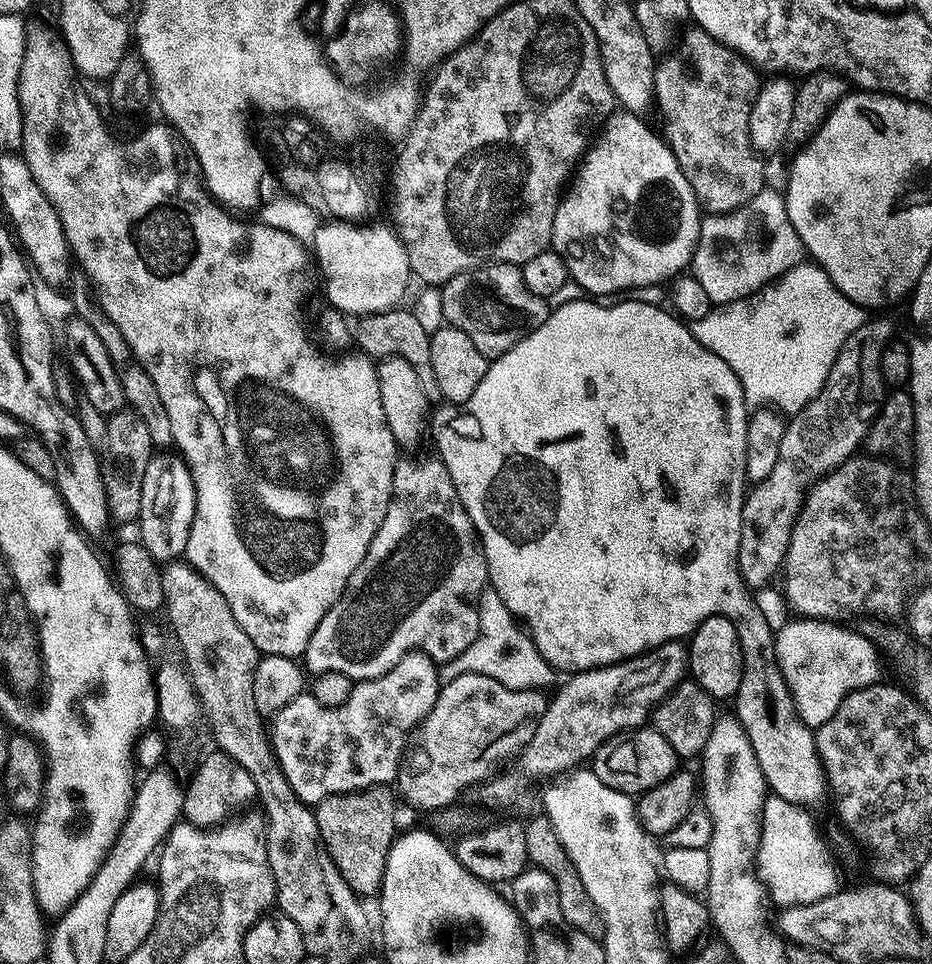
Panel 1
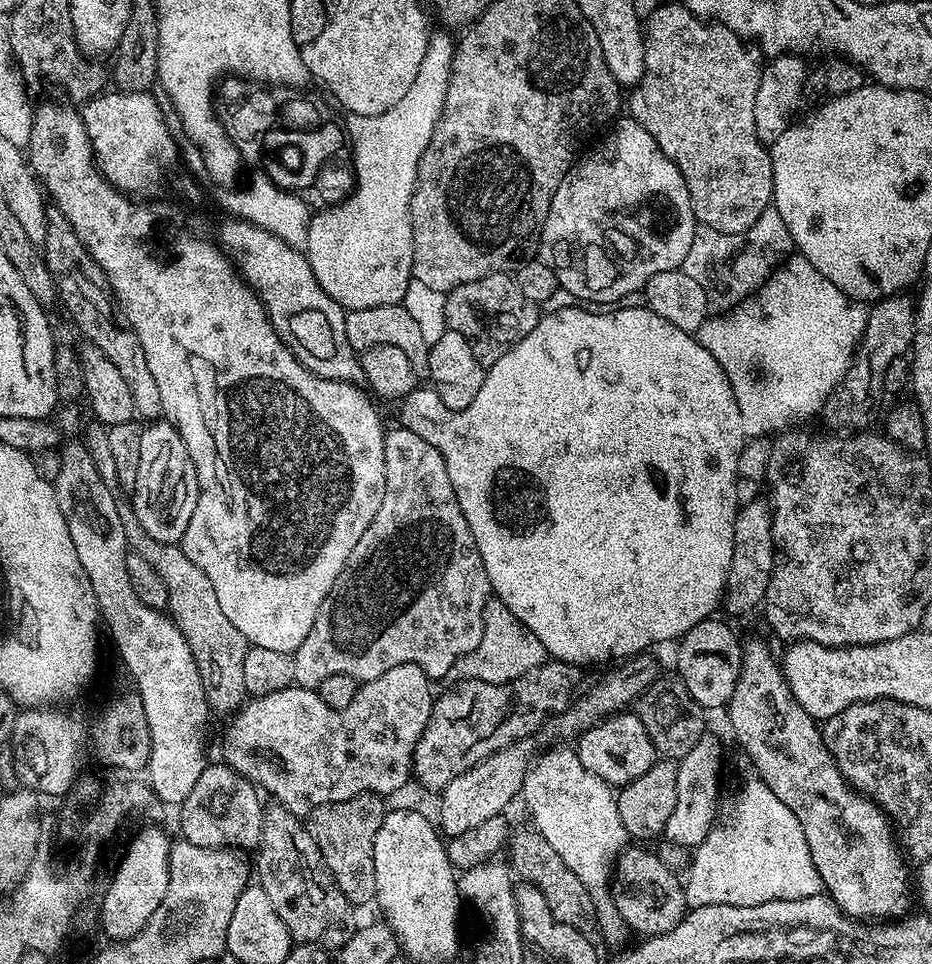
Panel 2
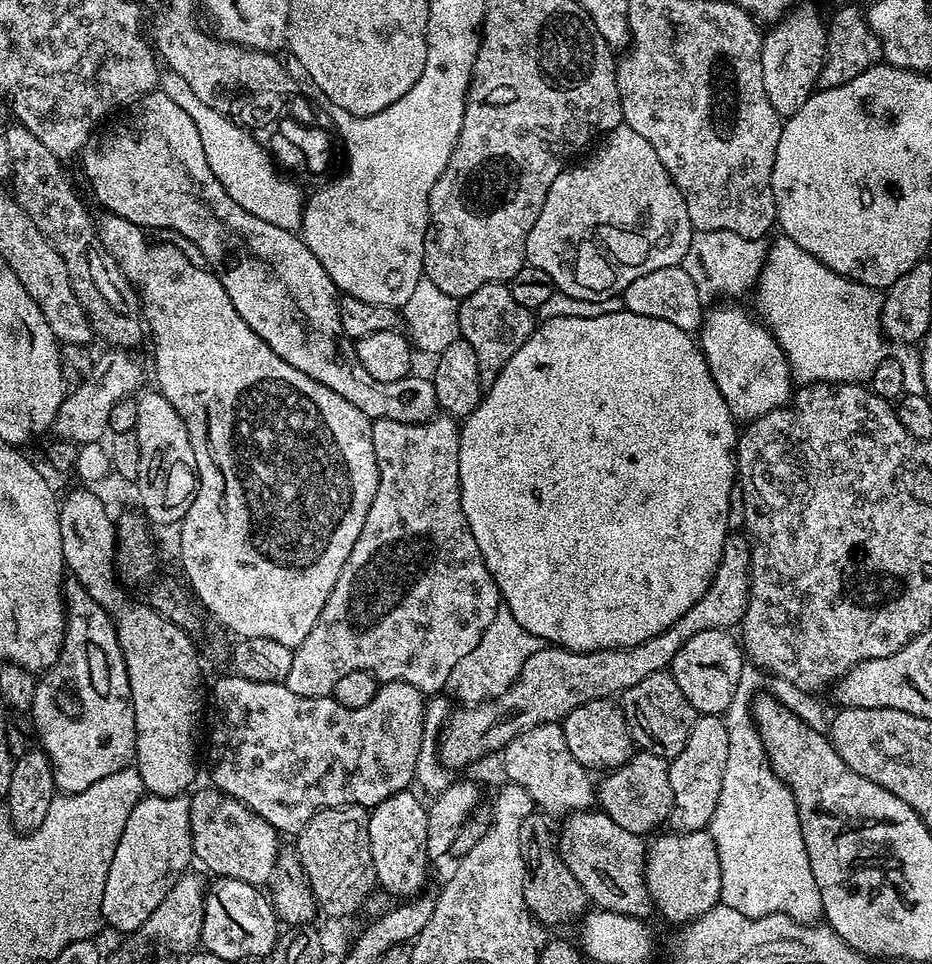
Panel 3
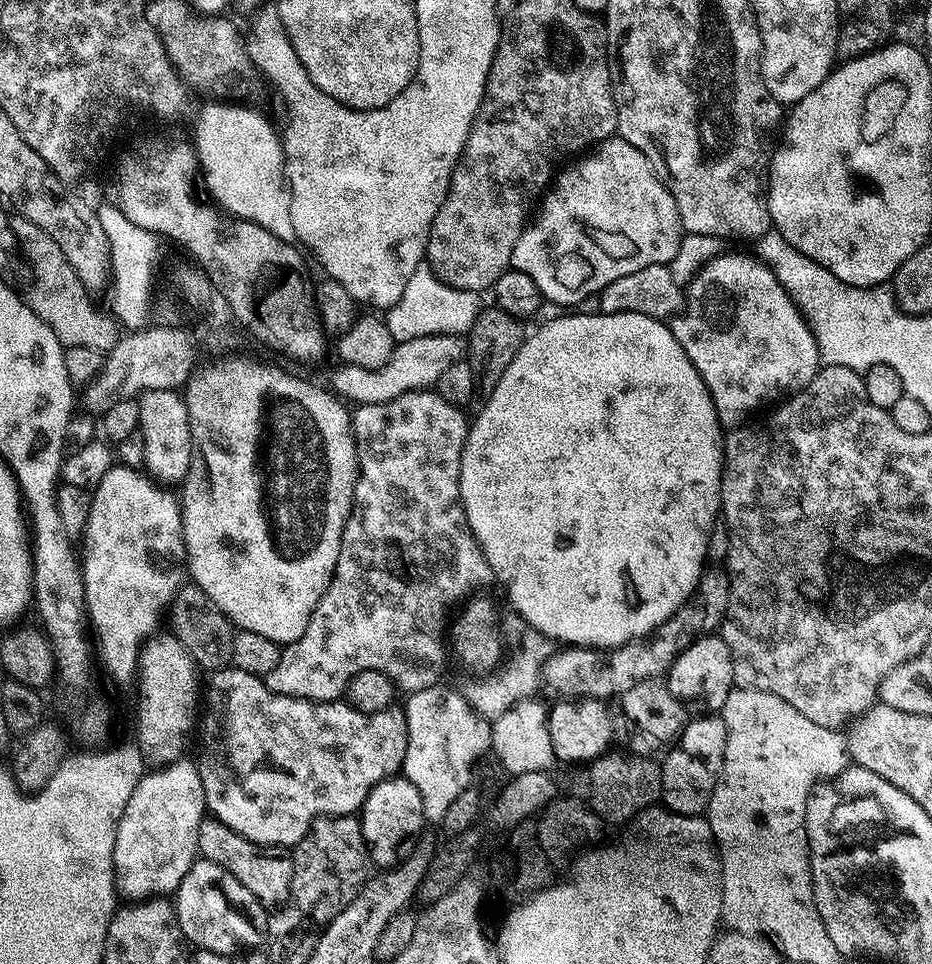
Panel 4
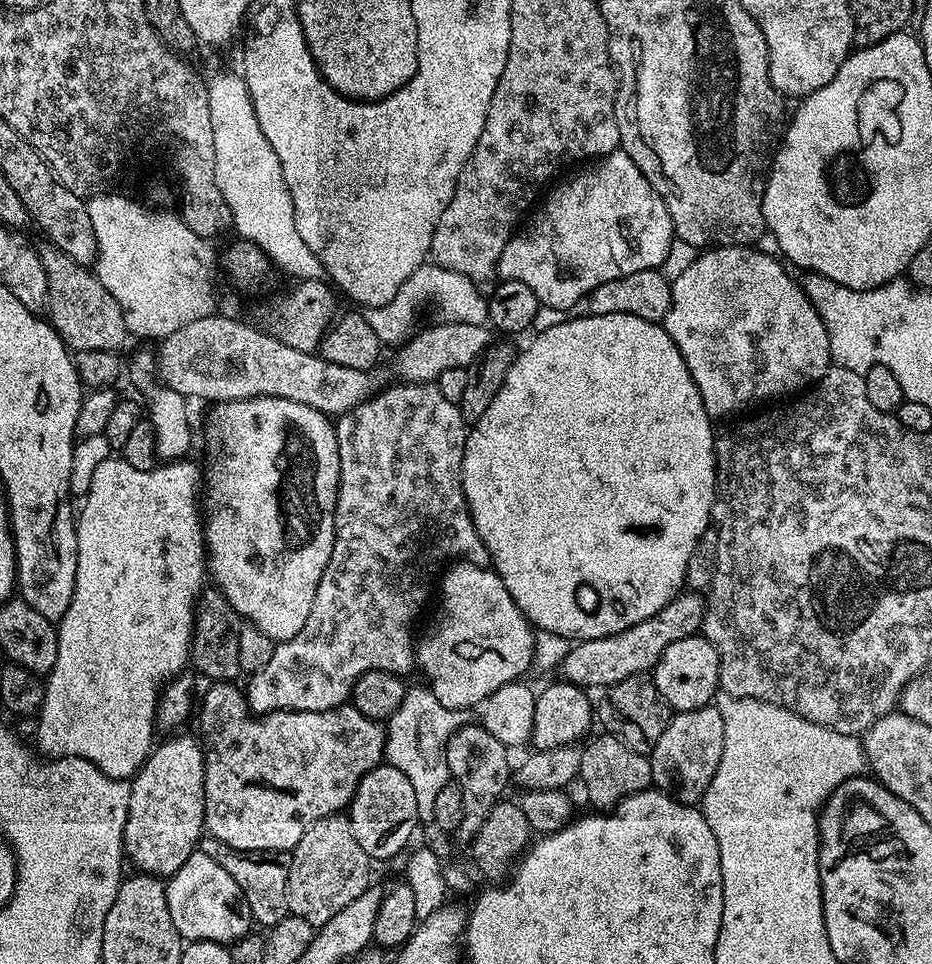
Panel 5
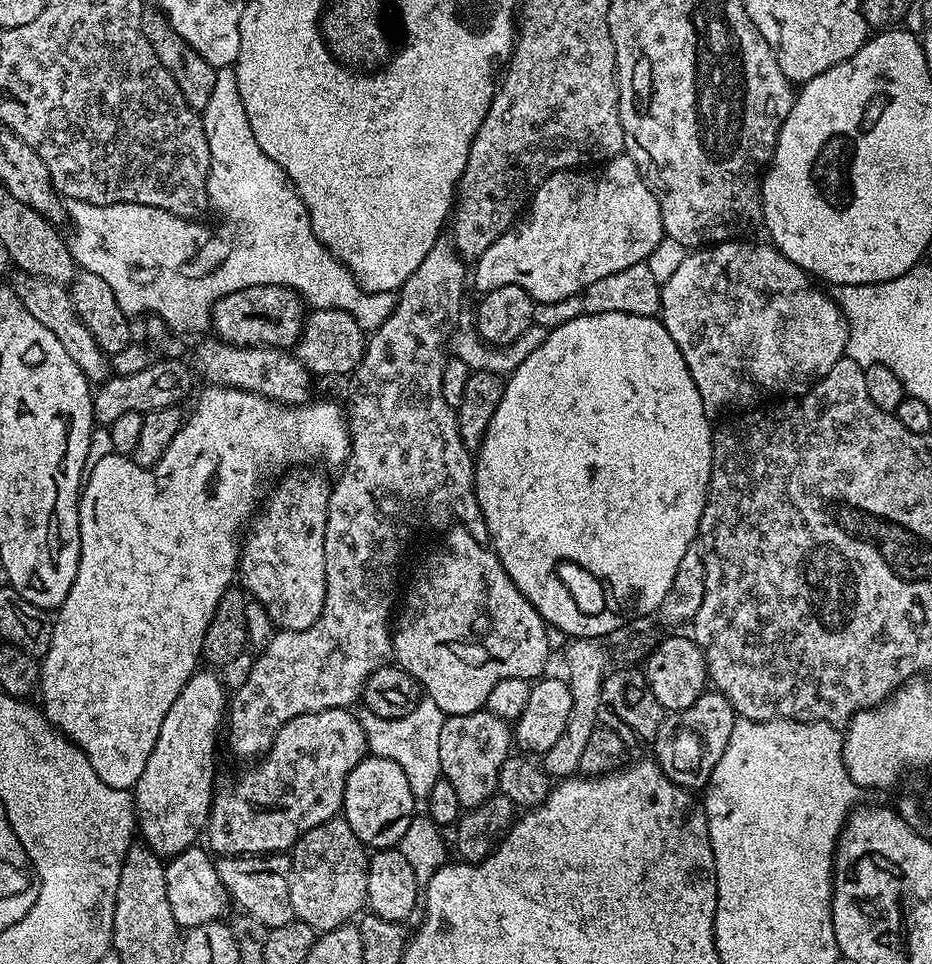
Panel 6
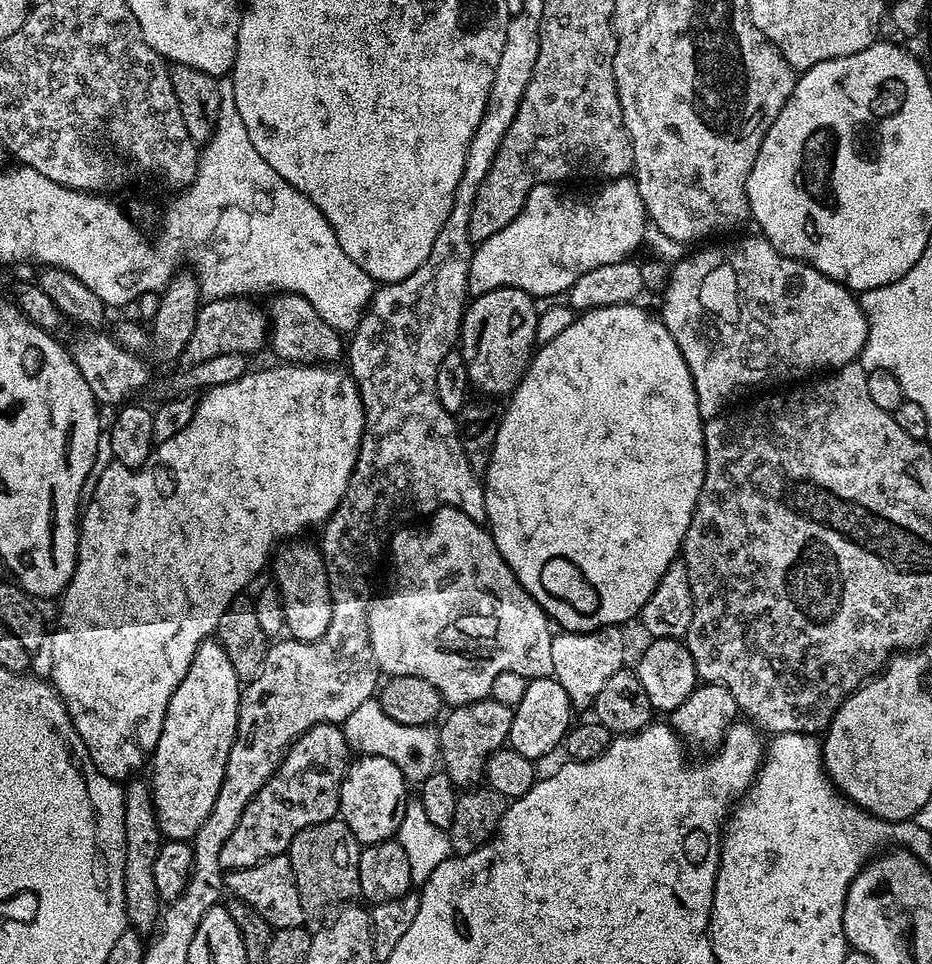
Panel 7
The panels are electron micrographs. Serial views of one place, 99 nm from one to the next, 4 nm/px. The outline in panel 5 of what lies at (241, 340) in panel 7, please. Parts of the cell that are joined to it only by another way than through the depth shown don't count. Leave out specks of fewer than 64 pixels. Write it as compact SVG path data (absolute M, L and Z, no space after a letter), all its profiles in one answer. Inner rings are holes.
M323 279L302 280L293 285L293 288L288 288L285 292L262 301L252 312L251 323L261 332L278 338L278 342L286 342L286 346L294 346L294 350L316 352L324 333L337 319L337 289Z

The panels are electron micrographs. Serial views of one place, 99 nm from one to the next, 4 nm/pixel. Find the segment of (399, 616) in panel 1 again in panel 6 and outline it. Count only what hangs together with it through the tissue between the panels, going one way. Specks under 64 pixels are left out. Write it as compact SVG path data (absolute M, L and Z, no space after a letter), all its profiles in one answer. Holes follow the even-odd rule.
M441 234L439 238L434 242L434 246L430 250L430 254L426 254L426 258L422 262L422 266L418 266L418 270L414 270L414 274L410 274L410 278L406 283L398 290L396 297L396 305L394 310L390 314L390 318L386 318L386 322L382 322L382 326L375 328L371 334L367 337L366 347L364 349L364 357L362 362L356 367L354 373L354 379L356 381L352 384L352 401L346 404L346 419L348 422L348 437L350 438L350 450L348 451L348 461L339 469L340 477L337 478L336 484L331 485L328 493L328 513L326 514L326 538L324 539L324 561L326 562L326 598L324 599L324 605L322 606L322 614L318 618L318 622L314 622L314 626L310 626L306 630L298 630L297 632L285 632L283 630L277 631L275 638L270 642L270 646L266 646L260 653L258 658L253 659L252 669L250 674L246 678L246 682L242 682L240 688L235 689L234 695L230 700L230 707L226 713L226 740L228 736L228 744L232 747L232 752L240 760L252 760L263 757L269 750L272 749L272 743L274 738L278 734L278 730L282 730L282 726L286 726L286 722L290 722L294 718L298 718L302 714L310 714L311 712L321 712L322 710L330 710L331 708L346 708L351 709L352 703L361 699L364 691L364 684L370 678L370 674L374 674L374 670L385 667L393 659L392 654L392 634L393 629L390 627L390 620L388 624L388 615L392 612L392 599L396 596L396 567L400 564L400 555L404 552L404 543L411 538L415 532L437 532L437 534L443 533L445 530L459 526L468 531L477 542L488 544L488 527L486 526L486 518L482 518L482 506L478 506L478 498L476 497L476 470L474 467L473 453L469 452L466 445L462 442L460 437L460 427L456 421L456 409L451 408L446 402L446 398L442 398L442 370L444 369L444 361L446 359L446 349L449 347L450 341L457 331L458 325L456 323L460 320L460 311L464 308L464 267L466 267L465 261L462 259L459 252L452 245L452 237L448 234Z

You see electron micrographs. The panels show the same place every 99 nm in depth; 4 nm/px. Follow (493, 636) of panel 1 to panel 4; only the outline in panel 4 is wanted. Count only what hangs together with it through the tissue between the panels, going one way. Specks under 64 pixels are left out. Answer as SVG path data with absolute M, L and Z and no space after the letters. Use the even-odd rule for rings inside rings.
M515 614L507 615L501 615L498 620L499 627L502 629L503 643L508 643L508 657L505 658L504 665L497 672L492 672L489 676L480 676L462 688L466 702L489 721L506 714L506 710L510 710L510 706L514 706L519 700L537 695L536 686L538 688L542 682L541 666L554 651L554 642L549 636L531 628L522 617Z

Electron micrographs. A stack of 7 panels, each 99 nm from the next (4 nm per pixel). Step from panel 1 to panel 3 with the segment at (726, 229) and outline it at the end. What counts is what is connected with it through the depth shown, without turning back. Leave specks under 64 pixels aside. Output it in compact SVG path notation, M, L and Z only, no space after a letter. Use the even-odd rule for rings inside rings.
M693 231L690 247L686 250L680 267L686 270L686 274L690 276L694 286L697 287L700 302L708 306L721 298L738 298L736 296L744 293L747 289L749 291L755 285L765 262L767 245L765 239L746 239L729 231Z

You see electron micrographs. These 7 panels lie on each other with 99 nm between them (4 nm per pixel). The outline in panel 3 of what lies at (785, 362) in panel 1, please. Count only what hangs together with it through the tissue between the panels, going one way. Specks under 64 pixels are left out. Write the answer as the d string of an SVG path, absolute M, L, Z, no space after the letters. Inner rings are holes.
M776 234L767 245L755 292L755 315L782 346L793 381L801 385L871 381L878 362L886 355L886 337L880 328L881 289L834 274L814 254L806 254L798 242Z

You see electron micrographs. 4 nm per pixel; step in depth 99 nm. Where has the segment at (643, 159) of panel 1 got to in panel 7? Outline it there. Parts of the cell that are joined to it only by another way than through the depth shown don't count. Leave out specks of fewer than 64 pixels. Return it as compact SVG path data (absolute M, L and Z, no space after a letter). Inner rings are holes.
M632 178L609 180L597 188L600 189L589 196L579 196L576 192L563 192L563 187L554 184L534 186L514 222L475 245L468 275L469 297L475 298L499 288L517 288L529 292L533 298L567 293L586 270L598 270L598 266L629 259L632 251L645 243L646 213L642 194Z

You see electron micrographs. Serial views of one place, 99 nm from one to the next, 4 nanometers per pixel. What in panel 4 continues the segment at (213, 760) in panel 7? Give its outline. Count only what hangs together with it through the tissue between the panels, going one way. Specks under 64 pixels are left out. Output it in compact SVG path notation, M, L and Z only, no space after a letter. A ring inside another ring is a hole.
M181 758L175 764L167 764L159 770L145 774L138 786L134 786L134 794L130 794L130 802L122 810L122 818L118 822L118 834L114 838L114 870L116 871L116 891L128 902L139 902L153 898L164 898L175 893L177 886L186 878L190 866L198 858L198 830L206 818L204 807L204 791L200 769L188 758Z

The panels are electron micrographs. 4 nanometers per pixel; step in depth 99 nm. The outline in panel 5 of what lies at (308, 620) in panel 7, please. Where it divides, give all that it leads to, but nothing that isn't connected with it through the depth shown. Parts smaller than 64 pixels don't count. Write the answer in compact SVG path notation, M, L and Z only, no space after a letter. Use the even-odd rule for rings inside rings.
M256 396L253 400L230 400L220 402L208 416L208 425L204 432L208 435L208 452L212 461L206 464L206 487L203 489L202 512L204 525L204 546L206 549L206 568L210 580L220 593L234 606L234 610L247 623L252 624L262 634L274 641L289 640L306 626L306 618L310 618L310 606L314 606L314 594L318 594L318 582L326 570L326 562L330 562L330 554L334 550L334 534L336 533L336 499L340 485L340 454L336 425L314 406L306 406L302 402L294 402L277 396Z

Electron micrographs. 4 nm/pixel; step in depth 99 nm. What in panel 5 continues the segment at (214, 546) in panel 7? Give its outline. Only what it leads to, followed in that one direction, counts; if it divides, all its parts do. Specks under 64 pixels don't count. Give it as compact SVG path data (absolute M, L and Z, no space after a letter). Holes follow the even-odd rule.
M123 458L104 460L92 472L92 485L88 488L88 497L84 500L84 509L79 509L76 520L76 585L70 598L66 614L58 622L58 658L54 666L46 673L44 701L35 717L35 747L45 752L48 758L76 758L87 748L100 748L98 767L115 780L128 780L140 771L148 759L153 747L152 732L157 731L156 705L158 690L168 681L181 675L190 660L194 639L194 617L198 611L198 597L206 584L206 549L204 546L204 525L202 523L202 504L198 497L202 492L202 468L191 464L191 459L181 458L175 462L164 462L147 472L134 470Z

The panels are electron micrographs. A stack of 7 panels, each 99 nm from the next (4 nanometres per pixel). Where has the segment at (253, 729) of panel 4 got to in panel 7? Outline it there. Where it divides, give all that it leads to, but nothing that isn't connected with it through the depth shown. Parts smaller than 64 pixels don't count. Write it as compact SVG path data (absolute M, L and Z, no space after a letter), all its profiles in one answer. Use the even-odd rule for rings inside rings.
M319 724L302 733L266 786L254 794L242 818L238 818L234 834L226 838L220 855L221 869L245 868L271 856L285 855L290 842L306 826L333 819L340 810L340 784L349 763L350 747L341 725Z

